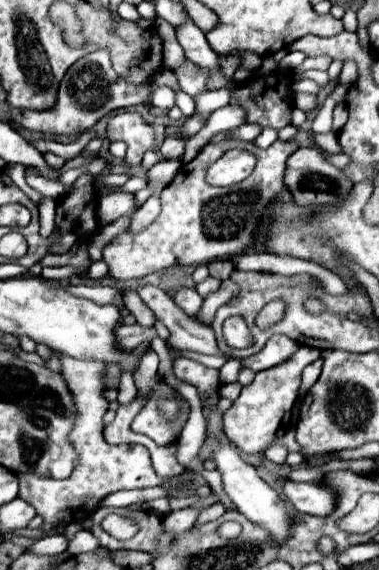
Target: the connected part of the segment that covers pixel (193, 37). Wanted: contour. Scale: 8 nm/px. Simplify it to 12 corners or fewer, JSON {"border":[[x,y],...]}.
{"border":[[187,19],[177,29],[185,57],[209,71],[207,87],[229,81],[205,33]]}

